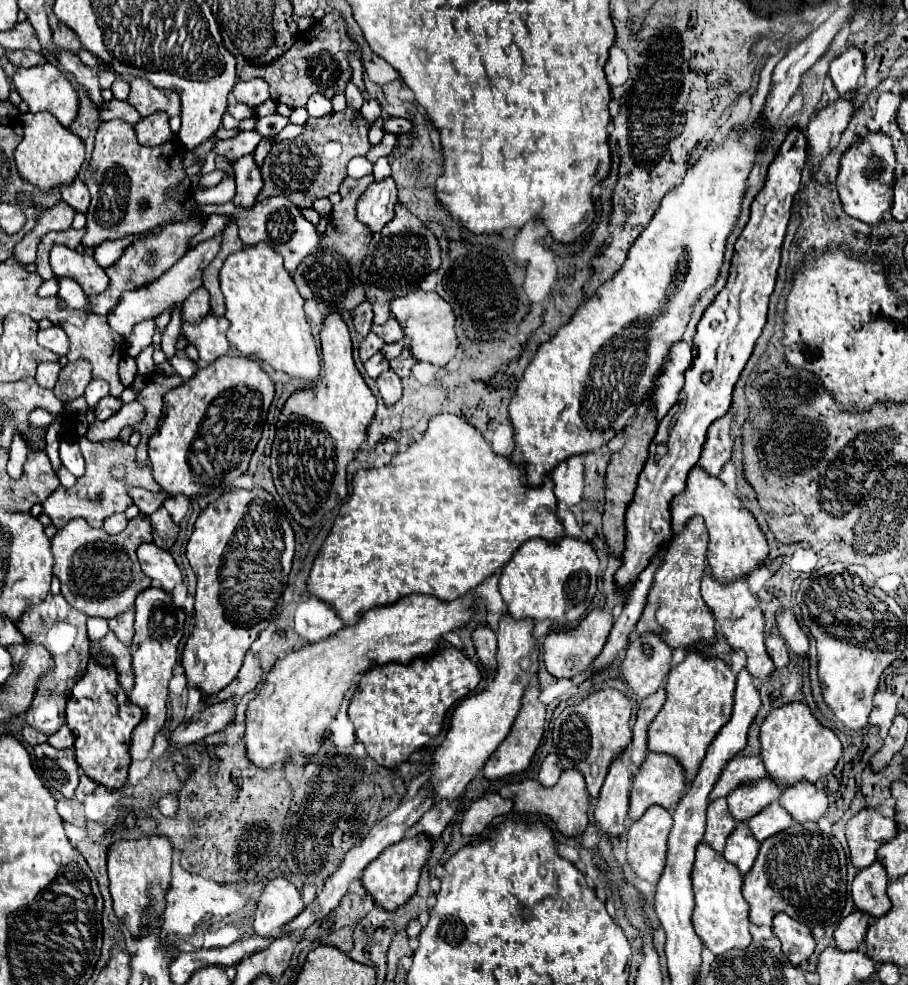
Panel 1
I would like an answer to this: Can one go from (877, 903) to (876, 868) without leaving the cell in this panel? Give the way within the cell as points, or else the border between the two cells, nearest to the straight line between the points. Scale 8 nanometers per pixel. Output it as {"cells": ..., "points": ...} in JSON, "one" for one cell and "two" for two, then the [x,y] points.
{"cells":"one","points":[[877,886]]}

